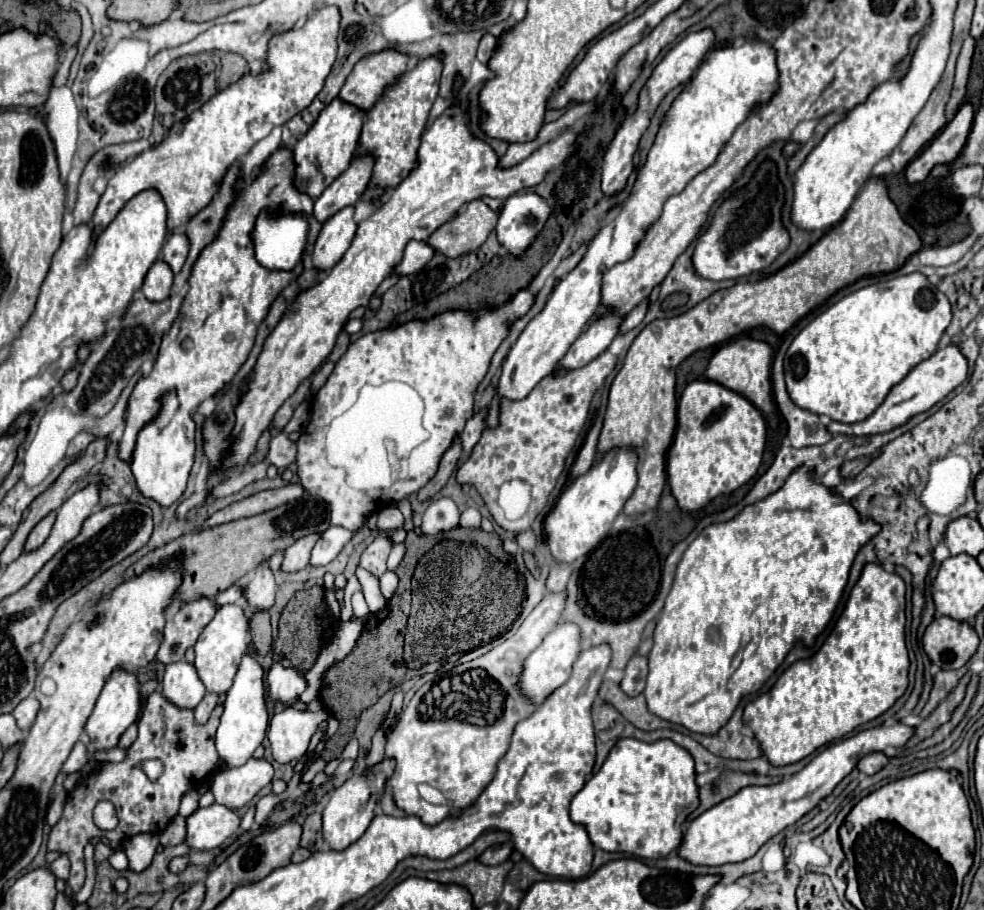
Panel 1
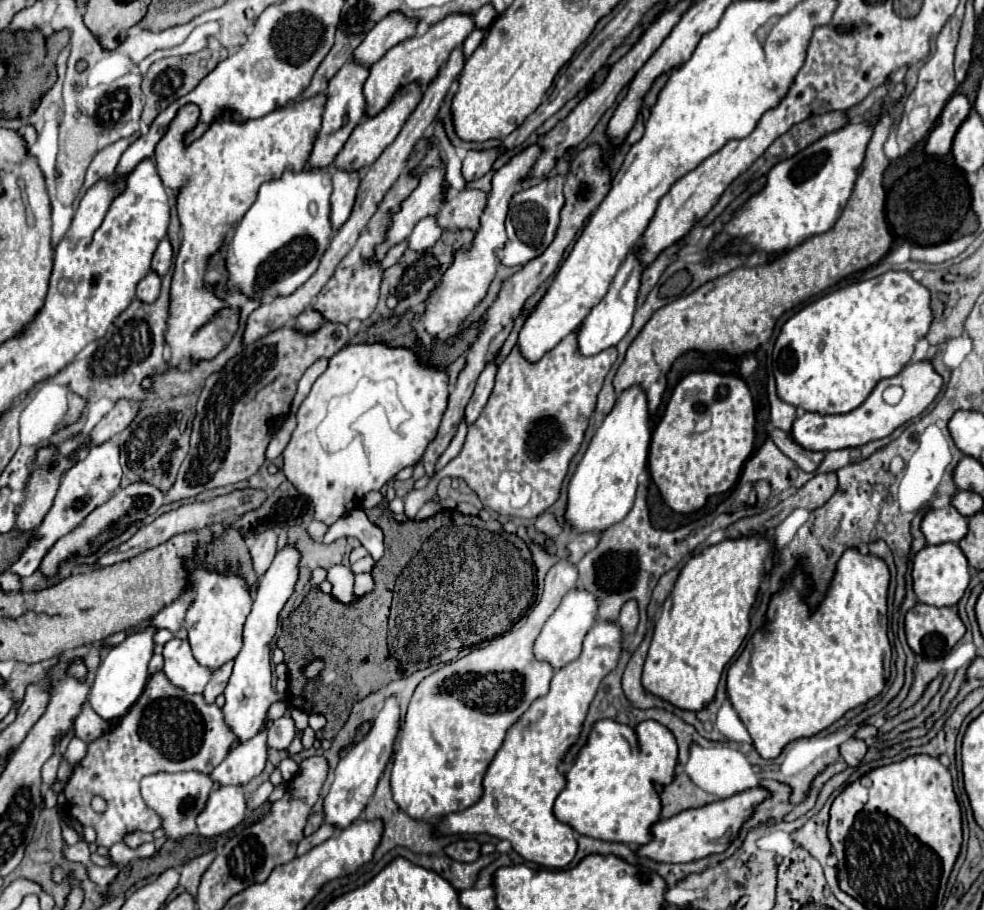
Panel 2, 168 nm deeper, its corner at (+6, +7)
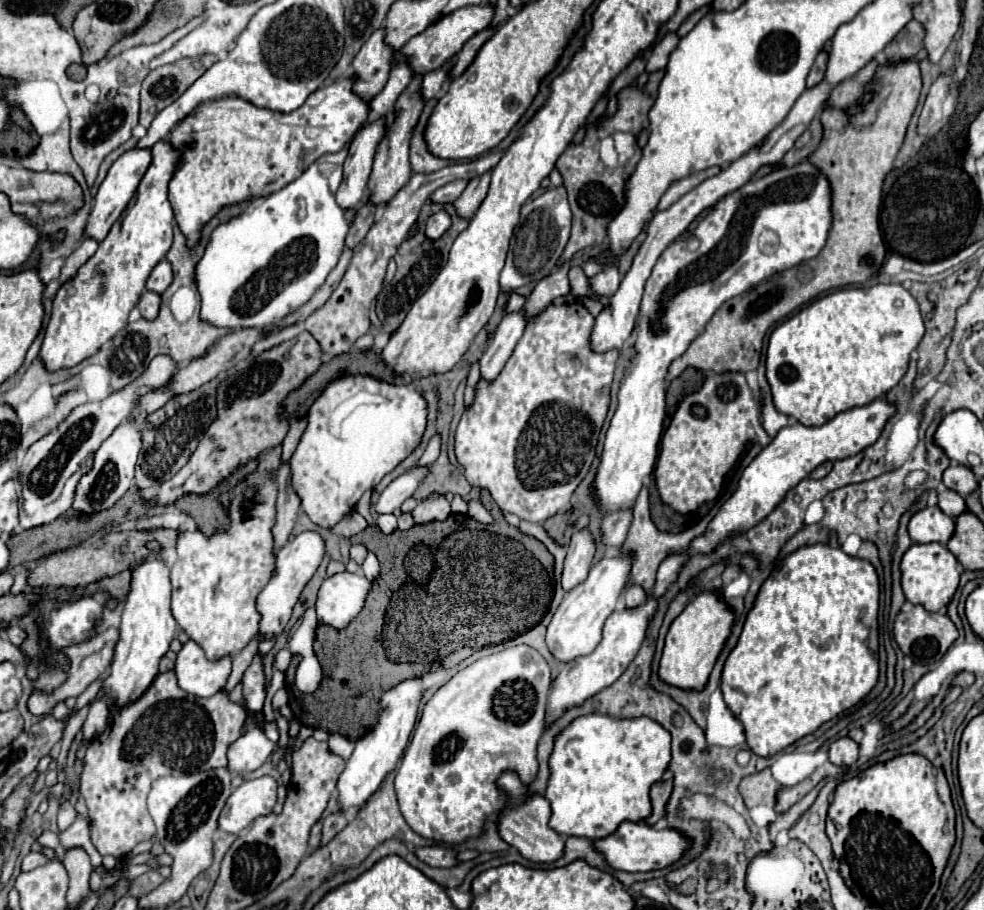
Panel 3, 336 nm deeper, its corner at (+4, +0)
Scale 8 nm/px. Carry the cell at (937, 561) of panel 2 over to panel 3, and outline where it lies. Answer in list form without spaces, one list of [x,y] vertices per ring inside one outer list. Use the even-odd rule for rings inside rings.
[[[937,542],[913,544],[901,560],[901,586],[903,586],[905,598],[911,604],[921,604],[925,610],[931,610],[931,612],[939,612],[951,602],[951,598],[959,588],[959,576],[961,576],[961,566],[957,558],[951,554],[947,546]]]

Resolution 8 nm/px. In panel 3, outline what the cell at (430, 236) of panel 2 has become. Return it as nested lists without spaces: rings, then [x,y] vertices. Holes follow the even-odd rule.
[[[441,210],[441,212],[437,212],[437,214],[433,214],[433,216],[427,218],[425,236],[429,240],[437,240],[437,238],[441,238],[447,232],[449,226],[451,226],[451,218],[449,218],[449,214],[445,210]]]

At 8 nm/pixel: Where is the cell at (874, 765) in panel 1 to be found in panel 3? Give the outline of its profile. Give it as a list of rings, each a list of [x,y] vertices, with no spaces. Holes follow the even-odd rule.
[[[839,738],[829,748],[829,760],[835,766],[851,766],[859,760],[859,746],[851,738]]]

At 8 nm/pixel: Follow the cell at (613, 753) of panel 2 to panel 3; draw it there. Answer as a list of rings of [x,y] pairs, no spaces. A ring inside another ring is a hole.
[[[603,714],[577,718],[557,736],[549,760],[551,778],[545,790],[553,808],[549,826],[563,836],[601,840],[625,820],[649,818],[649,788],[661,780],[669,762],[671,734],[651,718],[619,720]]]

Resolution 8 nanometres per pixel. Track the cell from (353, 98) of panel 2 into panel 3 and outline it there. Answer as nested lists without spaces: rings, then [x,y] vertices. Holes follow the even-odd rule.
[[[379,28],[363,44],[351,64],[355,68],[353,92],[361,96],[361,100],[369,102],[375,94],[379,94],[379,90],[383,90],[391,70],[391,60],[393,50],[383,42],[383,28]]]

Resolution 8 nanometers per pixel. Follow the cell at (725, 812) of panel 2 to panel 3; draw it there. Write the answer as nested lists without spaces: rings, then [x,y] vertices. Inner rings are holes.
[[[623,822],[619,830],[603,840],[595,840],[595,850],[605,854],[609,866],[615,870],[625,870],[625,872],[651,872],[651,870],[663,870],[683,858],[685,852],[691,848],[691,840],[683,836],[675,828],[663,828],[657,830],[645,822]]]

